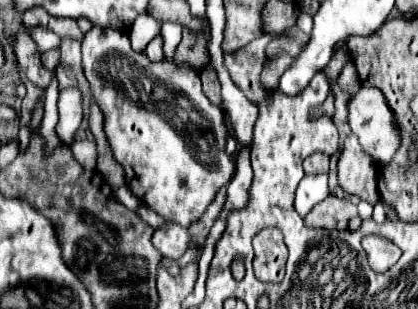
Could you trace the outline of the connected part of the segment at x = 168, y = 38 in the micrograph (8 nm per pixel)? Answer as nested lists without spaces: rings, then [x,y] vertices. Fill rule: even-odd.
[[[167,21],[161,27],[161,35],[163,35],[163,51],[165,51],[165,59],[173,59],[173,51],[181,41],[181,25]]]

